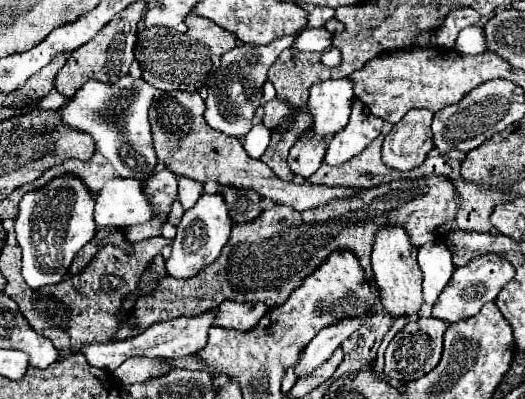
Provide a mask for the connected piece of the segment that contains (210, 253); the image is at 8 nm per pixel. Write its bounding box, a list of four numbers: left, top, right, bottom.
[167,193,233,277]

